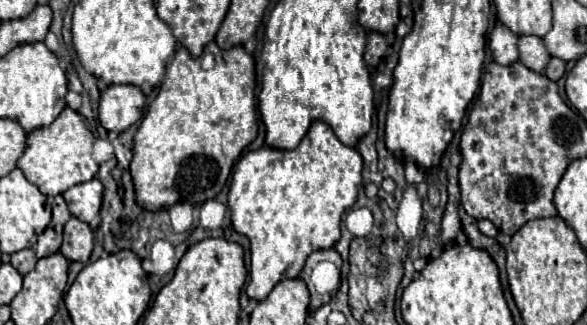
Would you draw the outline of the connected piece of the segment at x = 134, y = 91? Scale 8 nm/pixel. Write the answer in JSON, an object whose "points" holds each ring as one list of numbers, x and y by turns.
{"points":[[109,86,101,92,99,122,109,132,123,132,141,120,145,94,139,86]]}

